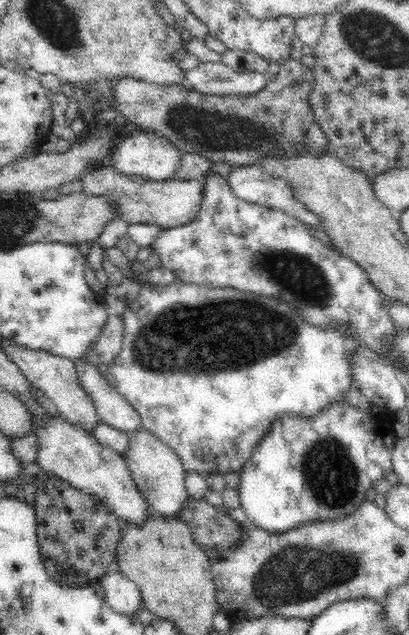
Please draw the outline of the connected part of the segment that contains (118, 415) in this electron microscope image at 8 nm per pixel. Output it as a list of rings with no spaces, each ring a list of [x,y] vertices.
[[[76,360],[74,364],[80,384],[92,399],[101,422],[108,423],[125,433],[133,433],[132,431],[142,426],[139,413],[109,385],[98,366],[83,360]]]

